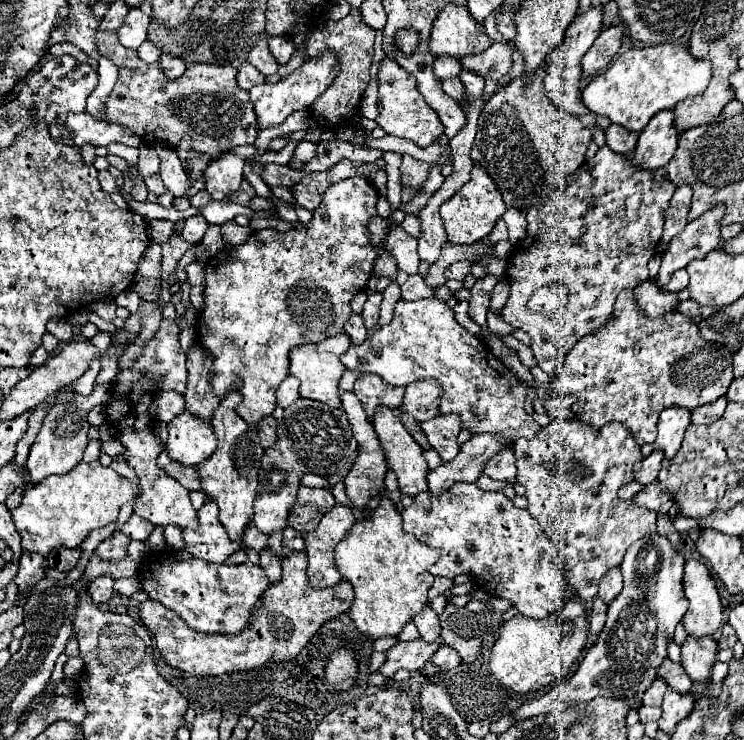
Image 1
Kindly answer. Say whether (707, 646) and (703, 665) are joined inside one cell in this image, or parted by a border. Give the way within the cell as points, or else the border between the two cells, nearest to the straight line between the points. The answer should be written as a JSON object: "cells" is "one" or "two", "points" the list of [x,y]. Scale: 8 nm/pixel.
{"cells":"one","points":[[706,655]]}

